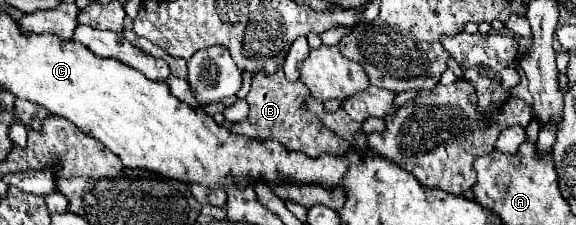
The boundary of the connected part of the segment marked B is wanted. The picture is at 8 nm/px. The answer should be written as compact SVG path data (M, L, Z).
M278 69L274 75L256 73L252 77L252 89L246 97L250 105L250 113L244 121L232 125L232 133L244 135L250 139L266 141L266 139L278 139L288 151L302 151L308 157L320 157L320 155L344 155L350 149L350 143L342 137L338 137L332 129L328 129L322 119L318 119L308 107L306 101L310 99L310 91L304 83L294 81L290 83L284 77L284 71Z

